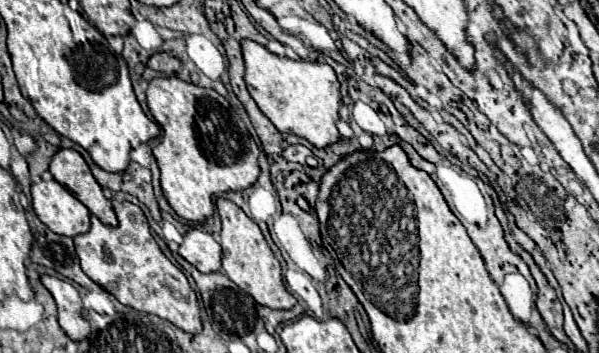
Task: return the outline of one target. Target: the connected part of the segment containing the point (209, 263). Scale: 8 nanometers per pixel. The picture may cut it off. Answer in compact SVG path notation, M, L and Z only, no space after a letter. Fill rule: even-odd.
M190 230L180 244L180 256L188 260L196 270L208 274L222 268L222 248L220 244L202 230Z

